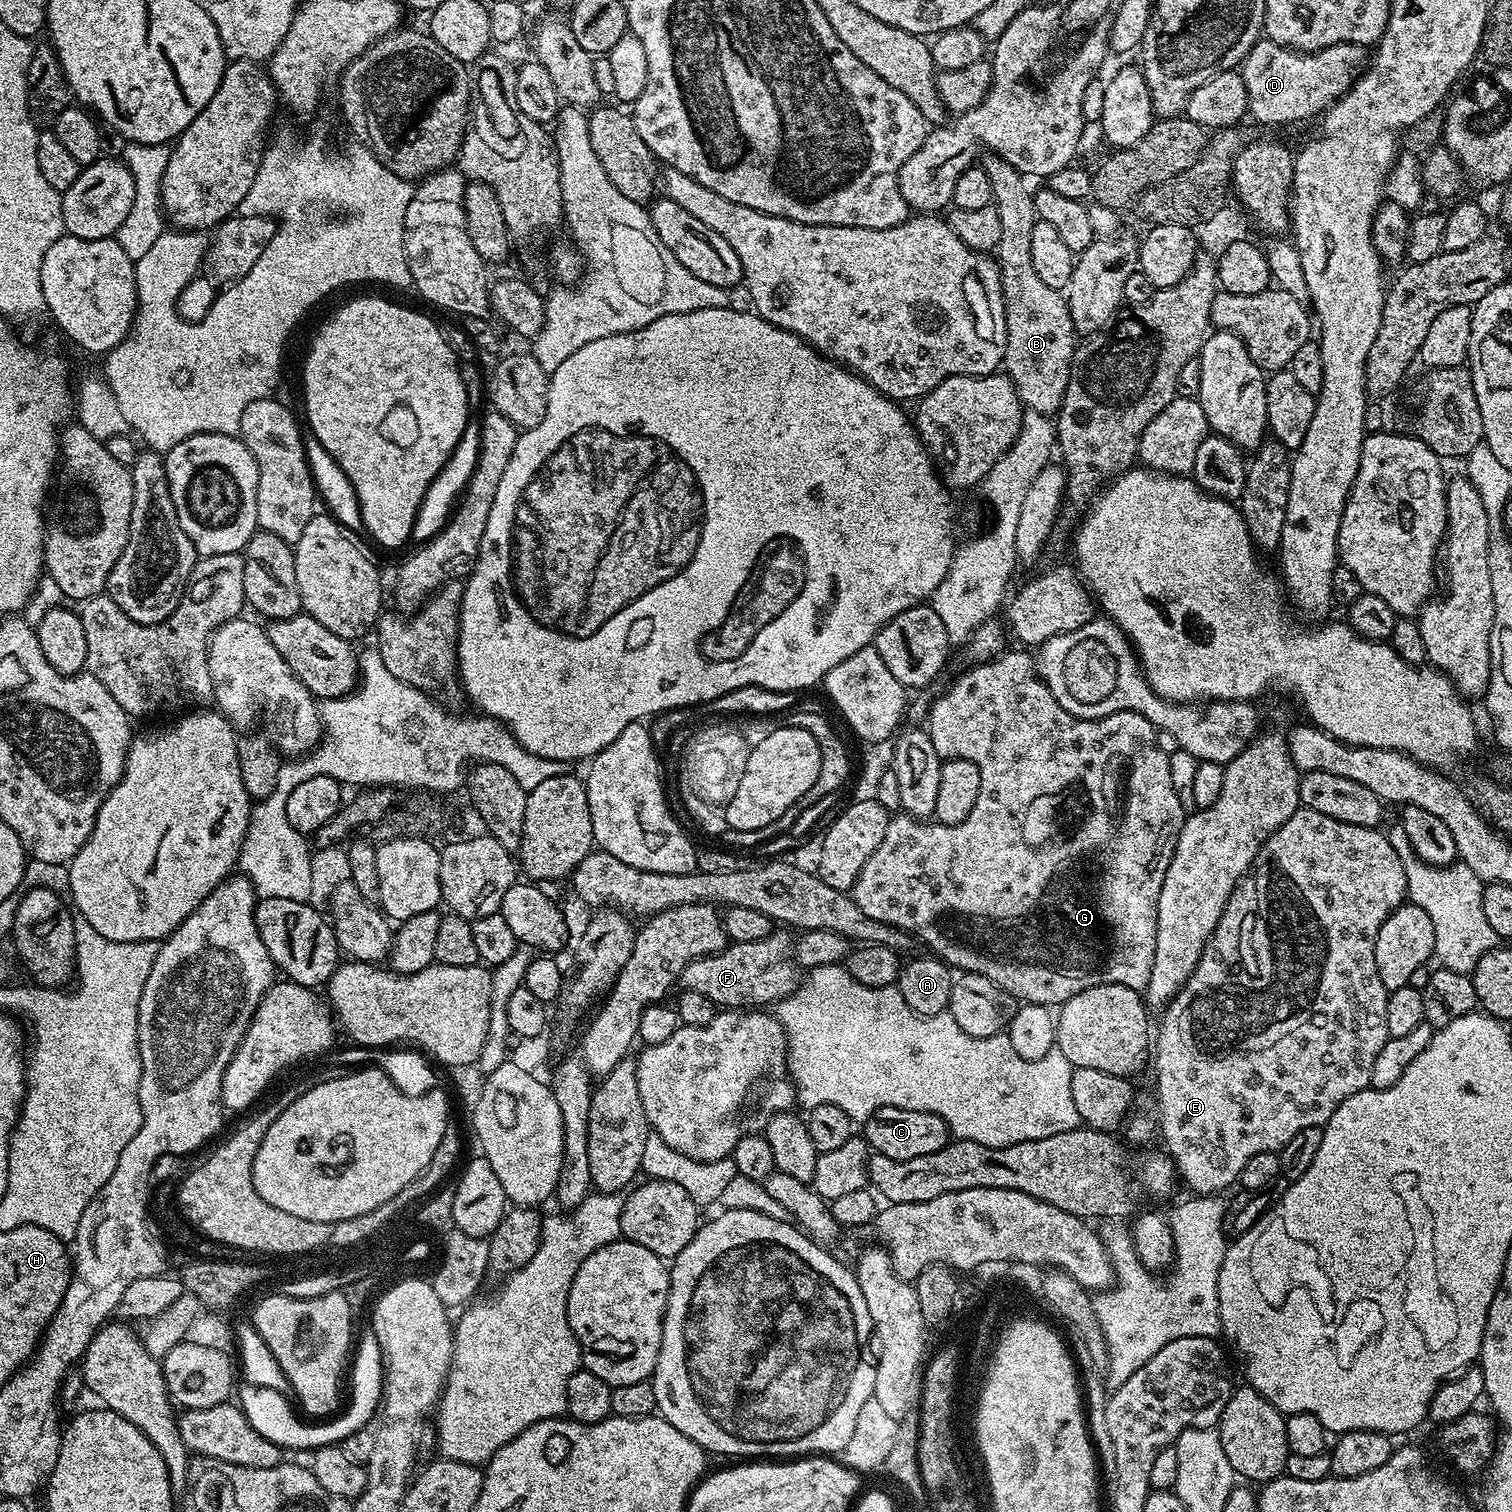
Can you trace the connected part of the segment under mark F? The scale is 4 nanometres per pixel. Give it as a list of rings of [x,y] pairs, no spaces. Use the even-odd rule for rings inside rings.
[[[774,930],[758,942],[729,943],[712,956],[692,960],[682,970],[679,983],[683,991],[703,994],[724,1010],[760,1010],[786,999],[798,983],[794,959],[794,936],[788,930]],[[784,931],[784,932],[780,932]],[[684,984],[684,985],[683,985]]]

